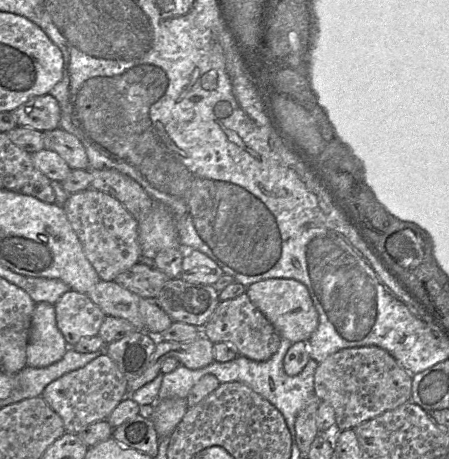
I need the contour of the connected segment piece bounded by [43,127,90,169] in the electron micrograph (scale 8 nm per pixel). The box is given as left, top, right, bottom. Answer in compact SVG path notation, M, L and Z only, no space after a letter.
M57 127L43 132L44 149L57 152L71 169L88 169L89 160L81 141L73 134Z

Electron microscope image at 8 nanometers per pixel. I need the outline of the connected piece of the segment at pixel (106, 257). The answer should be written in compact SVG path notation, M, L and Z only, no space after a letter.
M87 188L69 194L62 208L82 244L85 256L101 280L114 281L120 273L139 262L142 249L138 221L119 200L105 192Z

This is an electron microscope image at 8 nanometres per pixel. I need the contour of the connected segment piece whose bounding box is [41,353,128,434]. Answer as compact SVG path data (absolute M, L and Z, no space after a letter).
M103 353L85 366L49 383L41 397L60 416L65 431L77 434L94 422L107 420L114 408L127 396L127 382L117 364Z

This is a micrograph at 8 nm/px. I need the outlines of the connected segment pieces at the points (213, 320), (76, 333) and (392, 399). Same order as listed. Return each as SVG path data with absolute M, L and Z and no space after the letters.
M246 293L220 301L210 319L202 328L202 335L212 343L228 343L236 349L238 355L254 361L266 361L271 358L278 350L281 342L281 336L274 326L251 302Z
M74 290L65 292L54 307L57 327L68 347L82 338L96 336L106 317L86 294Z
M345 348L318 364L314 375L314 392L334 409L336 430L344 431L410 401L412 376L382 348Z

